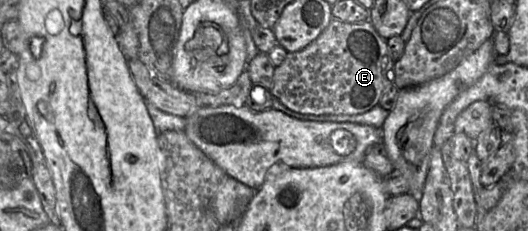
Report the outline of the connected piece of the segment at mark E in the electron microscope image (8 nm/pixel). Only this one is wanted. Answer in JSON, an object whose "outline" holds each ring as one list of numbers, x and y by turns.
{"outline":[[333,18,309,46,297,52,288,52,284,62,275,68,271,93,285,107,301,114,362,114,379,105,383,93,394,85,394,64,387,39,378,34,371,22,346,23]]}

